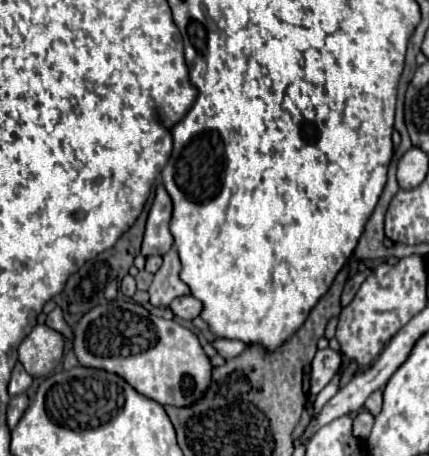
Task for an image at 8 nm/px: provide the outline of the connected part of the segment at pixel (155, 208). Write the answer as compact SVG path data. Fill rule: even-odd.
M163 185L156 188L154 204L150 208L146 220L146 232L142 240L142 254L166 254L172 248L172 234L170 234L170 218L173 205L169 194Z

